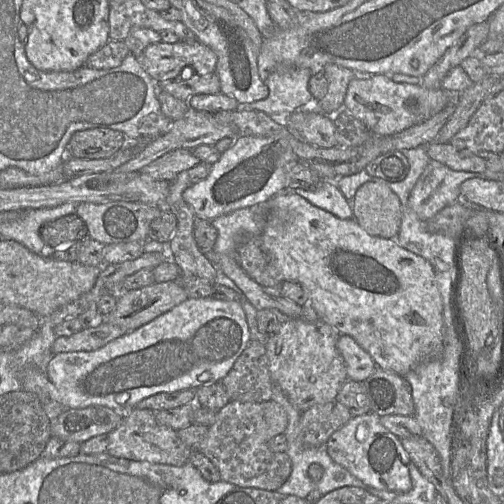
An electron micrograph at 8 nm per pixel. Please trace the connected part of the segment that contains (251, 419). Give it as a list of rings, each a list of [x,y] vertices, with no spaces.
[[[231,400],[217,412],[207,435],[195,449],[213,462],[223,481],[241,488],[277,491],[289,478],[292,463],[286,452],[274,452],[267,443],[271,438],[284,433],[287,425],[285,409],[273,400],[259,403]]]

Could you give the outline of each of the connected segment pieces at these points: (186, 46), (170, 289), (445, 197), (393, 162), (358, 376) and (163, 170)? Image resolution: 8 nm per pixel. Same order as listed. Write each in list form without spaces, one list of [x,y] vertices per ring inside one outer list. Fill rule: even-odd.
[[[179,40],[172,44],[160,41],[147,46],[138,62],[158,84],[207,76],[215,72],[217,55],[198,40]]]
[[[178,280],[129,290],[118,299],[105,321],[131,332],[188,299]]]
[[[432,160],[428,163],[408,198],[408,207],[420,219],[429,220],[448,205],[461,201],[460,186],[481,174],[456,171]]]
[[[394,150],[379,155],[365,169],[372,177],[399,182],[408,174],[409,162],[403,151]]]
[[[340,335],[336,346],[344,360],[348,379],[364,382],[376,370],[377,366],[371,355],[351,336]]]
[[[175,149],[159,157],[140,172],[157,180],[172,181],[179,173],[193,168],[201,161],[190,149]]]

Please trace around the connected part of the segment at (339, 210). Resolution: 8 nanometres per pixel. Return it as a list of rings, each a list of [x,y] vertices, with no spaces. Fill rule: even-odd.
[[[323,181],[321,186],[314,190],[288,190],[303,197],[314,206],[323,209],[340,219],[353,219],[354,214],[349,202],[335,182]]]

